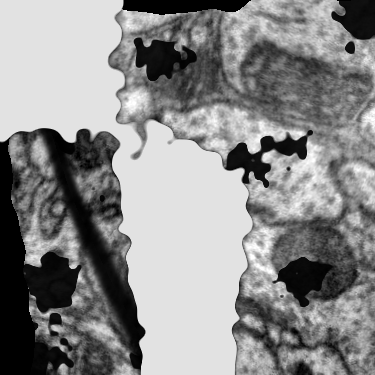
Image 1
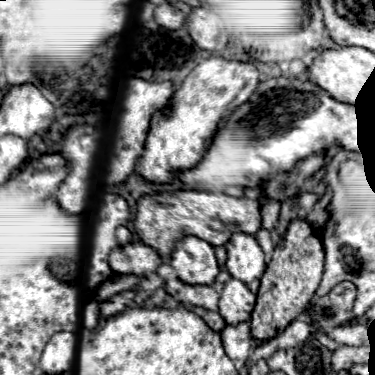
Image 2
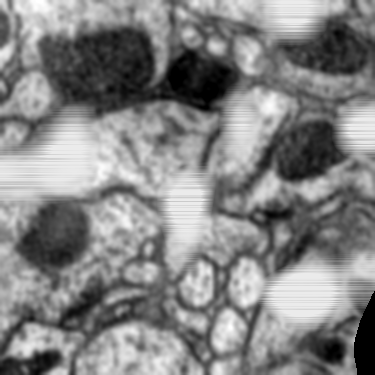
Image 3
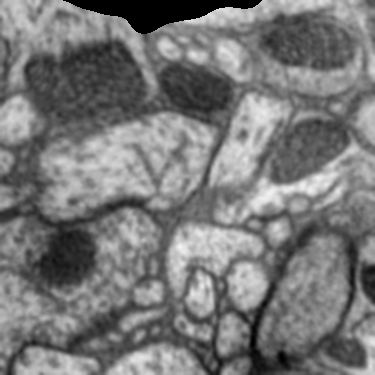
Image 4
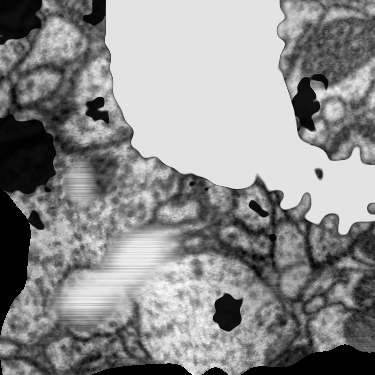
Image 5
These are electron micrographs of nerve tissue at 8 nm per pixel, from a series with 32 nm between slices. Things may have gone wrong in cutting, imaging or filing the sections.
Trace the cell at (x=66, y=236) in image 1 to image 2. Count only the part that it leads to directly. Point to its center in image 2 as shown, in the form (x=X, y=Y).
(x=357, y=250)

